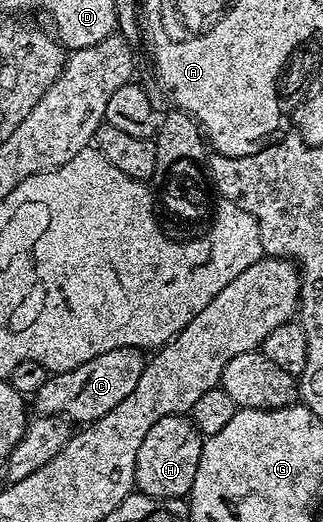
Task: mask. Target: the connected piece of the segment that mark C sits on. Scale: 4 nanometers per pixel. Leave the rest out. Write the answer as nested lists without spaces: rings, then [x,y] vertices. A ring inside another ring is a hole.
[[[140,348],[109,349],[109,353],[85,361],[85,365],[77,365],[77,369],[52,374],[33,396],[34,410],[40,415],[66,416],[75,425],[95,423],[133,393],[146,364],[147,359]]]

